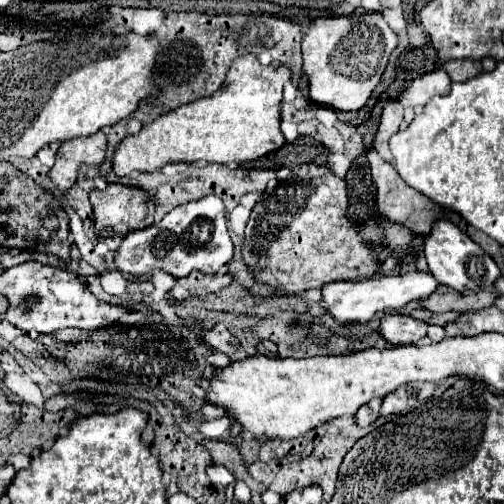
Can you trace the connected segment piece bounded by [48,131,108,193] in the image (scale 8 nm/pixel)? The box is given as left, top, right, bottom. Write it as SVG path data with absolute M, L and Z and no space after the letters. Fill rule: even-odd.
M102 131L90 137L78 137L74 141L62 143L58 149L56 163L48 171L48 177L62 193L68 193L68 189L78 179L80 165L90 165L90 167L102 165L106 157L106 147L108 147L108 139L106 133Z

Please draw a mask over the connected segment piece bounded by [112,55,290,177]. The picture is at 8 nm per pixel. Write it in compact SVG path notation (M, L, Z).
M254 55L236 57L236 61L232 61L228 69L226 81L214 95L198 99L190 105L182 105L166 115L160 115L152 123L144 125L138 135L124 137L112 159L114 173L118 177L128 177L132 171L152 173L168 163L194 163L194 161L246 163L264 157L266 153L278 151L284 145L284 135L280 131L280 101L282 101L282 87L286 81L290 81L290 71L284 65L272 63L264 67L258 63Z

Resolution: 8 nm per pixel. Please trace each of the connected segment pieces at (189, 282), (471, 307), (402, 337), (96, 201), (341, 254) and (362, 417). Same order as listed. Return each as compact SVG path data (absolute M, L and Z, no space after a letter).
M190 273L188 277L176 279L174 287L168 291L176 301L188 299L188 297L204 297L208 293L220 291L222 287L230 285L232 279L226 273L216 273L216 275L204 275L204 273Z
M436 289L430 297L420 299L420 307L428 309L432 313L446 313L446 311L478 311L484 307L490 307L496 301L498 293L482 291L482 293L472 293L472 295L462 295L454 291L440 291Z
M384 315L380 327L382 327L382 337L390 345L412 345L424 339L428 329L424 321L412 319L408 315Z
M108 185L104 191L90 191L90 203L94 209L94 227L98 239L106 239L112 235L124 237L128 231L146 229L154 223L154 203L142 189L126 187L126 185Z
M312 163L302 165L294 169L294 173L286 181L278 181L276 185L268 187L250 213L242 245L244 263L252 269L254 279L276 291L302 293L306 289L322 287L332 281L358 281L362 277L374 275L380 263L372 255L370 245L362 243L358 227L346 219L346 207L348 207L346 183L344 179L330 173L328 167Z
M374 399L374 401L368 401L366 405L362 405L358 409L358 413L354 415L356 419L356 425L358 427L368 427L370 423L374 423L378 419L378 409L382 405L382 399Z

